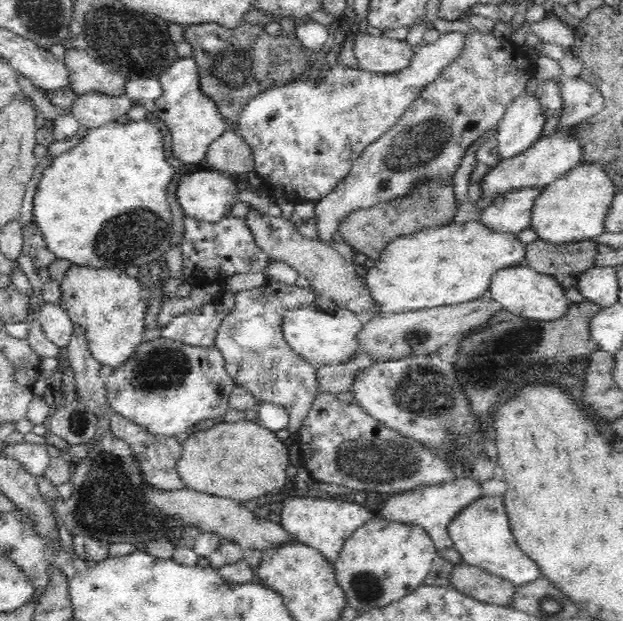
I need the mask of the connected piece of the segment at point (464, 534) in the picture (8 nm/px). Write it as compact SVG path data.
M487 495L476 500L450 524L450 536L454 539L453 546L462 553L467 564L477 566L497 576L511 580L514 584L523 585L543 577L540 565L528 556L516 540L503 496Z

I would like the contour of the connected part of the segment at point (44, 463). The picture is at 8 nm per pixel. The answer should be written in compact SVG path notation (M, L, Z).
M26 442L15 445L9 445L2 454L13 458L22 464L22 466L31 474L43 476L50 462L50 454L53 451L45 444L34 444Z

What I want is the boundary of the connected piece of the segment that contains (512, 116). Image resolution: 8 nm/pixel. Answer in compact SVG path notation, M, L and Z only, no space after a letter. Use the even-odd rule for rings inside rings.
M524 92L508 106L498 124L498 152L501 159L513 158L528 150L542 136L549 110L534 92Z

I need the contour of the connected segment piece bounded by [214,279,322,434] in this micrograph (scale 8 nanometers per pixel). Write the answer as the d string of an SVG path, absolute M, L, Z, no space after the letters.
M266 280L265 285L258 288L244 289L234 294L233 311L228 313L218 325L215 336L215 346L222 351L226 357L226 369L236 379L237 385L244 385L254 395L260 397L262 402L272 401L277 405L283 405L289 412L289 426L286 428L292 434L298 431L301 420L312 408L318 394L320 394L320 372L319 366L299 355L288 343L284 335L284 322L288 312L310 308L319 300L322 300L319 292L312 286L303 288L294 284L281 283Z

